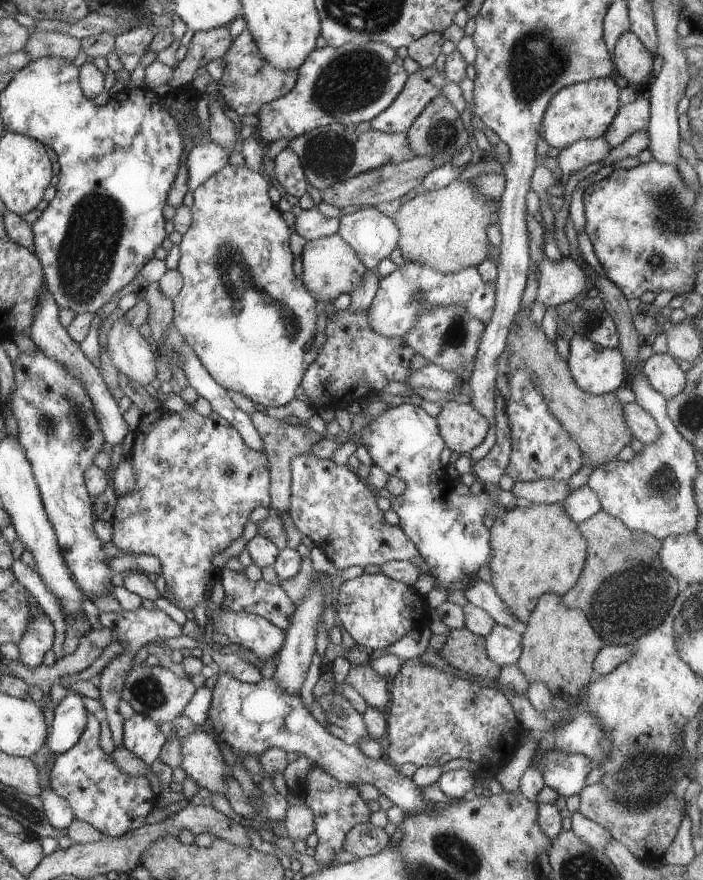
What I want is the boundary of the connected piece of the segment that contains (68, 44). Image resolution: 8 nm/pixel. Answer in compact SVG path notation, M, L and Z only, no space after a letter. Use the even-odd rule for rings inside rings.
M35 29L23 50L27 52L32 61L49 56L73 60L80 52L80 39L71 37L67 33Z

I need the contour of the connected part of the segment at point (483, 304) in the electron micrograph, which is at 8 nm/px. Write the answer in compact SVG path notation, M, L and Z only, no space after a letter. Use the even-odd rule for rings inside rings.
M406 261L390 276L379 281L379 287L372 301L369 325L383 337L403 338L415 323L416 315L424 309L435 306L460 305L479 318L484 324L490 321L496 306L495 287L484 282L476 267L468 267L459 273L442 274L430 267Z

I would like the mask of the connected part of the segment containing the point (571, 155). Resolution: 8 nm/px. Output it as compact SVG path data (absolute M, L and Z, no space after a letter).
M603 137L580 139L570 143L566 148L560 150L557 156L561 176L568 176L568 174L571 176L594 162L600 162L610 150L611 148Z

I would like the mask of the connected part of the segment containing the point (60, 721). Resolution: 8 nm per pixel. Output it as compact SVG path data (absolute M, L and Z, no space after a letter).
M71 691L57 704L50 724L50 736L44 746L46 752L63 755L78 742L87 725L88 711L84 707L83 697L82 694Z

